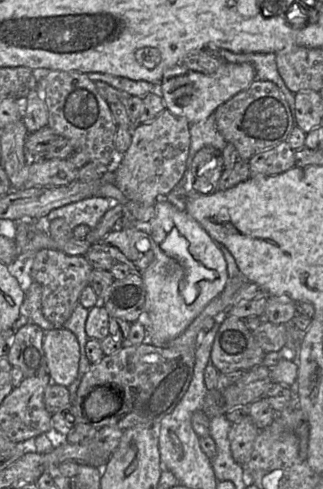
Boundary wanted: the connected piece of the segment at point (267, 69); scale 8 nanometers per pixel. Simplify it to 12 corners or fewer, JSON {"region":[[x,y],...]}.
{"region":[[223,49],[229,63],[250,63],[256,80],[273,82],[294,115],[295,93],[281,78],[276,53],[237,54]]}

